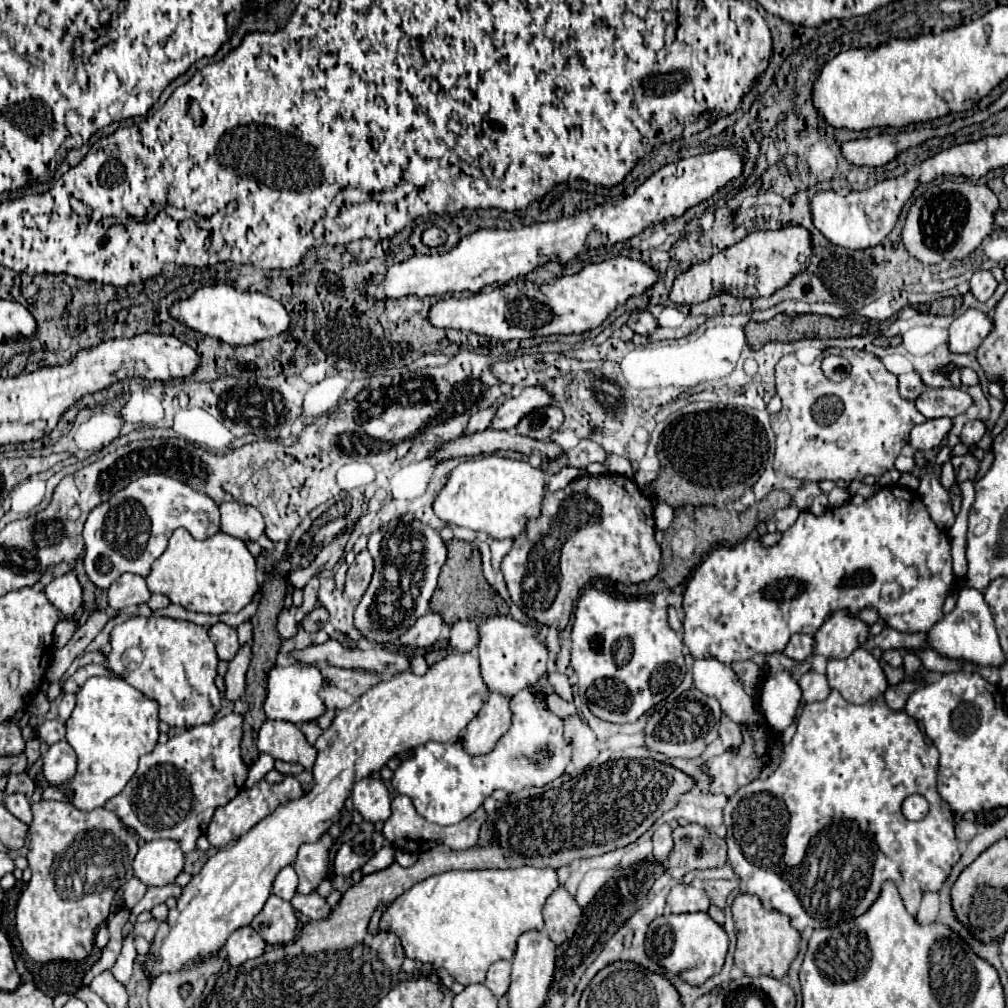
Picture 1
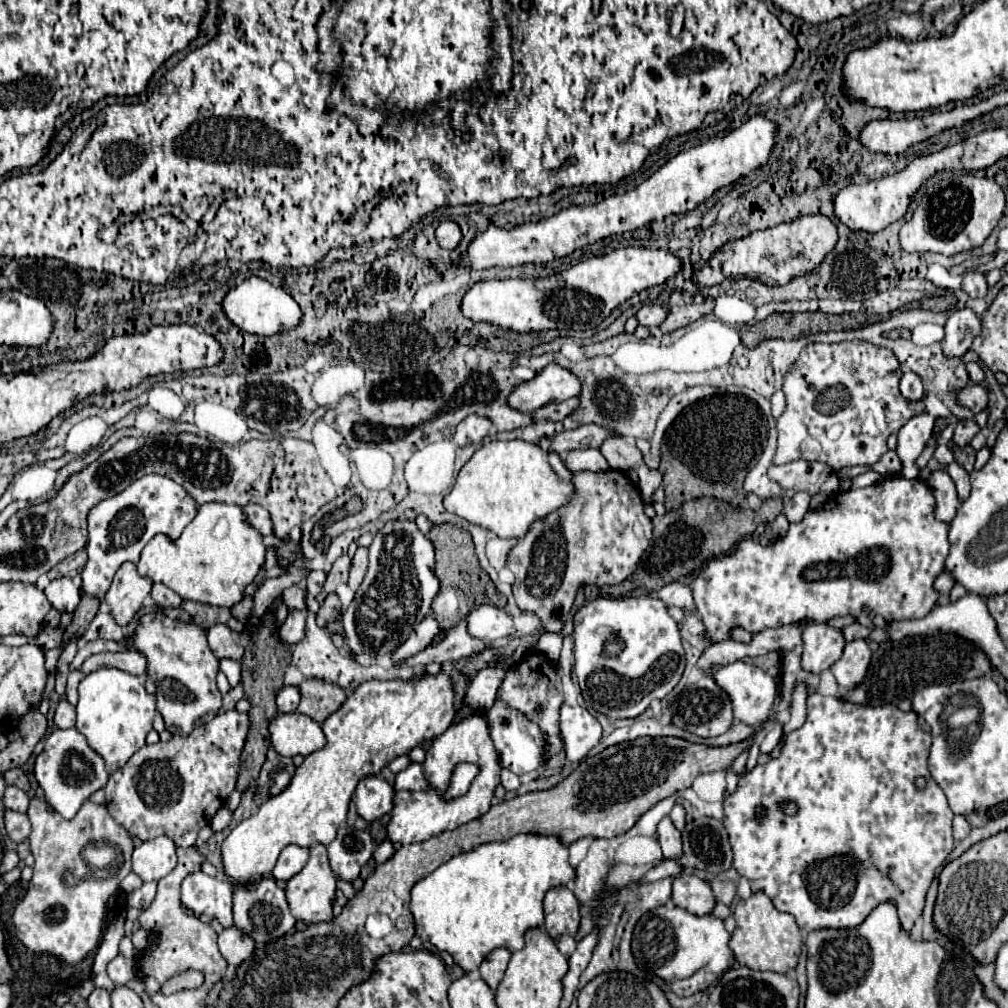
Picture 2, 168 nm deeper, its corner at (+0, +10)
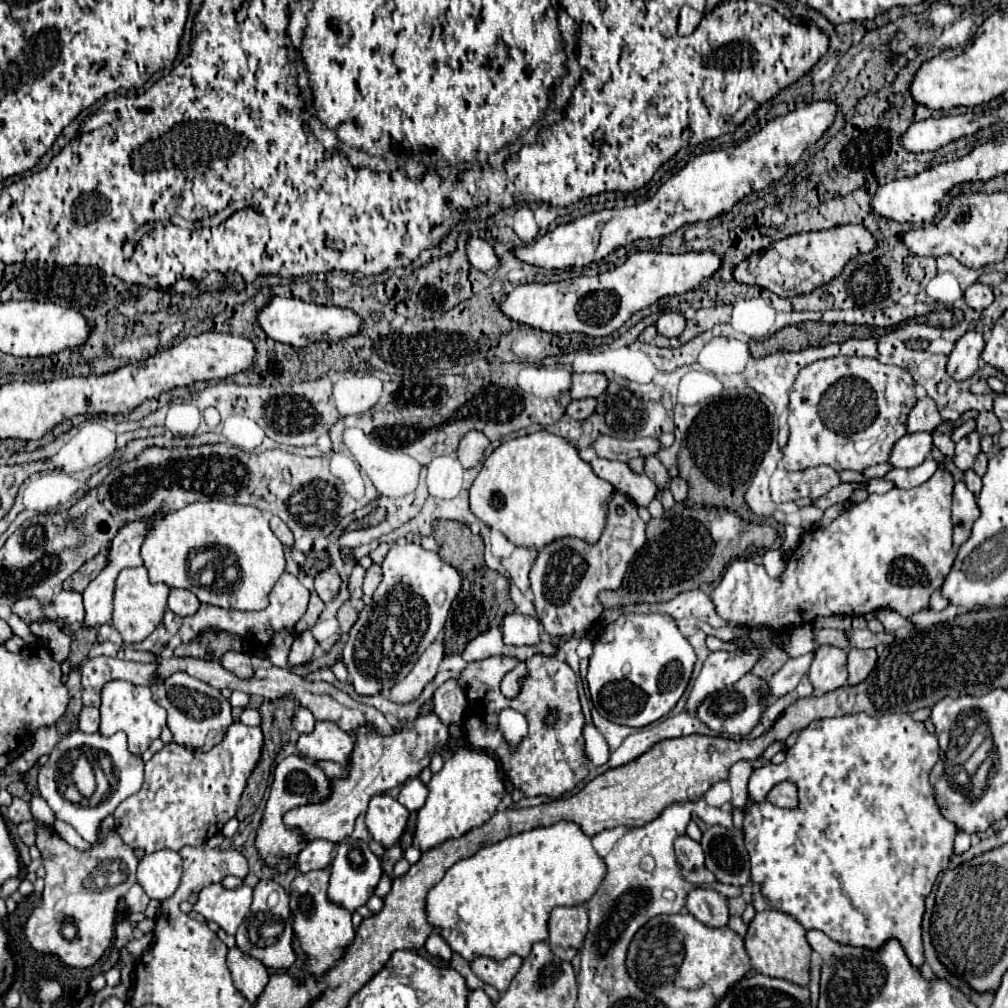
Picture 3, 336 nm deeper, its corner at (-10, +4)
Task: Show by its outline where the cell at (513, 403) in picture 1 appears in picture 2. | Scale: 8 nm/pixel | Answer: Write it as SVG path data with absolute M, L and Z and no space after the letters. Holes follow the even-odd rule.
M548 364L530 382L522 382L514 386L506 402L508 406L514 406L514 410L532 414L544 404L564 402L578 394L580 394L580 380L572 372L564 370L562 366Z

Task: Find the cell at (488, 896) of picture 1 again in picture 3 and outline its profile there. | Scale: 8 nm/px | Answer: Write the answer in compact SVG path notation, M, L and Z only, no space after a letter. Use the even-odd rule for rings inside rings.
M562 820L562 822L556 822L556 824L546 826L546 828L534 828L534 830L516 834L516 836L508 836L508 838L496 842L496 844L490 844L490 846L480 848L472 858L466 858L466 860L456 862L456 864L446 872L446 876L444 876L444 878L430 890L430 894L428 894L428 906L426 906L426 910L428 910L428 920L430 920L432 926L436 926L436 930L438 930L438 932L442 934L442 938L450 944L450 948L452 948L454 952L458 952L460 956L464 956L466 960L470 960L470 962L472 962L476 956L490 956L490 958L496 958L496 960L504 960L504 958L516 954L516 956L520 956L520 958L526 958L528 952L532 950L532 944L542 942L542 940L548 938L548 916L550 916L552 908L556 908L556 906L578 906L578 904L588 902L588 900L594 896L596 888L602 884L604 872L606 872L604 860L602 860L602 858L596 854L596 850L592 848L592 838L586 836L586 834L580 830L580 826L578 826L576 822Z

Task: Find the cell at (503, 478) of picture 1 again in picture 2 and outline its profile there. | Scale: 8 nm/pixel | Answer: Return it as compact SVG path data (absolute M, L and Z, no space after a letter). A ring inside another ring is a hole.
M508 440L508 442L488 442L480 446L474 456L462 466L456 476L456 484L450 494L444 496L444 508L470 524L478 524L484 530L492 530L500 538L522 538L530 524L536 518L544 518L560 506L568 504L574 488L572 488L572 472L564 468L564 462L558 454L542 450L538 444L530 444L524 440Z

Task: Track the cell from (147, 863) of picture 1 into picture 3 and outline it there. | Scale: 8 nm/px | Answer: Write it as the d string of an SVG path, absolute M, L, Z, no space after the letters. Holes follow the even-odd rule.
M158 850L146 854L138 864L136 880L152 900L170 898L182 876L182 858L174 850Z

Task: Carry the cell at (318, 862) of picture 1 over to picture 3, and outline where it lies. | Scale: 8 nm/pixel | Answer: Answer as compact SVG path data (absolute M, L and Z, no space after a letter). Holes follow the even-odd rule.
M312 870L312 872L298 872L298 876L292 880L292 888L290 888L290 910L292 910L292 926L294 926L294 934L298 938L300 950L306 954L304 960L304 970L312 976L324 976L330 968L334 968L348 944L354 940L354 928L352 928L352 914L348 910L344 910L342 906L336 906L328 900L326 890L328 890L328 880L330 880L330 870Z

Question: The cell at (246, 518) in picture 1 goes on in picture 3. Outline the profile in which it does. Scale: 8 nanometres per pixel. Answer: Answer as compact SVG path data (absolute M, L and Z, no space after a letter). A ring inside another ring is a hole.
M272 516L272 518L270 518L270 528L272 528L272 532L276 534L276 538L278 538L284 546L292 546L292 544L294 544L294 536L292 536L290 528L288 528L278 516Z

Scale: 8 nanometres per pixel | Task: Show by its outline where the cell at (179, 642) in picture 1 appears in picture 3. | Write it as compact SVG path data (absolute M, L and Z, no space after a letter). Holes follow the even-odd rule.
M185 672L172 674L168 680L152 688L152 698L168 712L168 728L174 736L174 742L188 748L204 748L210 732L218 732L220 740L224 732L234 722L230 702L220 694L220 690L196 680Z

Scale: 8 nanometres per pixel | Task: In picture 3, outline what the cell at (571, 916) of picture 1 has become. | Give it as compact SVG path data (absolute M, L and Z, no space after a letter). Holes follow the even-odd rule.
M558 906L548 920L548 944L562 960L572 960L588 932L588 914L584 906Z

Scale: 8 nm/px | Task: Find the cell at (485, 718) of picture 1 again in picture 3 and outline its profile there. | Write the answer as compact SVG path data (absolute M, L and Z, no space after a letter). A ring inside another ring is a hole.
M460 748L452 758L446 760L442 772L434 774L428 784L426 804L418 810L414 846L426 852L450 838L460 838L468 830L478 828L492 818L504 794L506 790L496 760L488 752Z

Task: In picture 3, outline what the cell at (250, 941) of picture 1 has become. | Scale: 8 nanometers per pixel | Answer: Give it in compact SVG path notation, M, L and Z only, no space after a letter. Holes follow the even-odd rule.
M232 948L228 952L226 964L236 988L250 1004L256 1004L258 996L268 984L268 970L258 960L246 956L240 948Z

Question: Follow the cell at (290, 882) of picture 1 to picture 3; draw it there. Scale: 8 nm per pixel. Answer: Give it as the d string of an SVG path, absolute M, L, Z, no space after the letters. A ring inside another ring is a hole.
M312 840L300 854L296 866L300 872L310 872L310 870L324 870L332 862L332 850L336 844L330 840Z

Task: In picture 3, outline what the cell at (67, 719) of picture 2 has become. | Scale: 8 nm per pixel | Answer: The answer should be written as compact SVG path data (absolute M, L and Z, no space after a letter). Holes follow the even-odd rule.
M82 708L80 730L82 732L98 732L98 728L100 728L100 710L98 708Z

